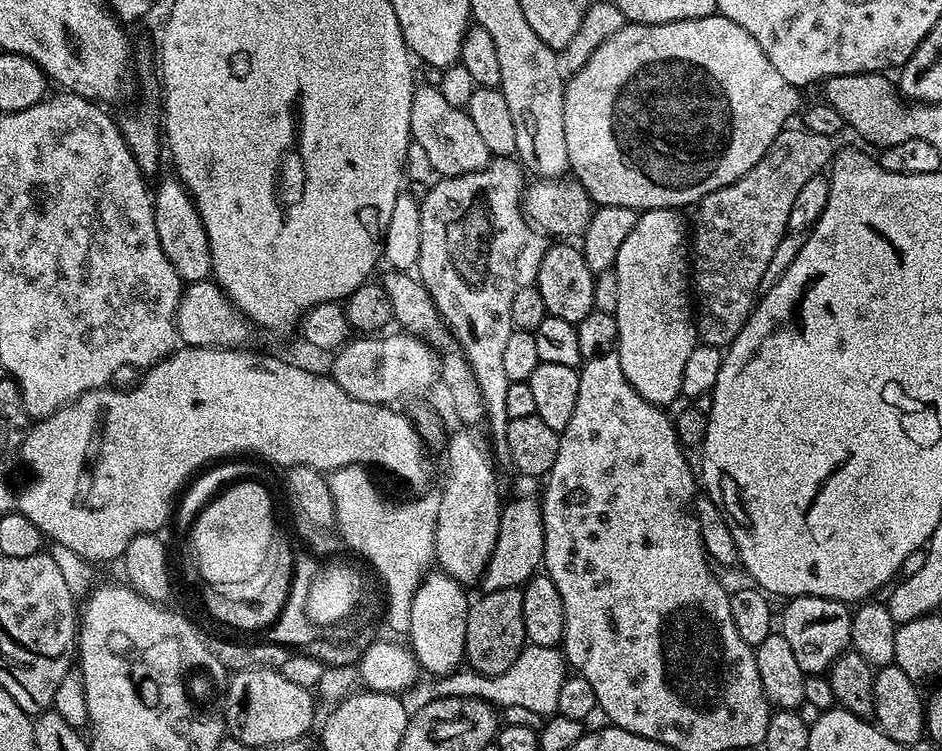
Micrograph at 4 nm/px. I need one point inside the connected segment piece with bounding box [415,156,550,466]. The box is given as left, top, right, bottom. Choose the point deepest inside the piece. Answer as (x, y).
(478, 249)

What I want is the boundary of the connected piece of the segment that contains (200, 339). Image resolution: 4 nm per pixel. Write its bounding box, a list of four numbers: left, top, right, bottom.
[176,278,254,348]

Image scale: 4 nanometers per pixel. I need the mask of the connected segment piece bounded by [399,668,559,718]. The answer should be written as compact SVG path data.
M460 668L446 676L435 677L433 680L421 679L399 693L399 698L408 716L413 716L427 703L436 701L440 697L476 697L502 708L508 705L525 707L546 718L556 712L558 693L559 688L524 688L524 680L518 680L509 670L498 676L486 676L469 668Z

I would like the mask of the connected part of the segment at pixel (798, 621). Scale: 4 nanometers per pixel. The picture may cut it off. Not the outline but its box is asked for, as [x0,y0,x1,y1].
[782,596,853,674]

